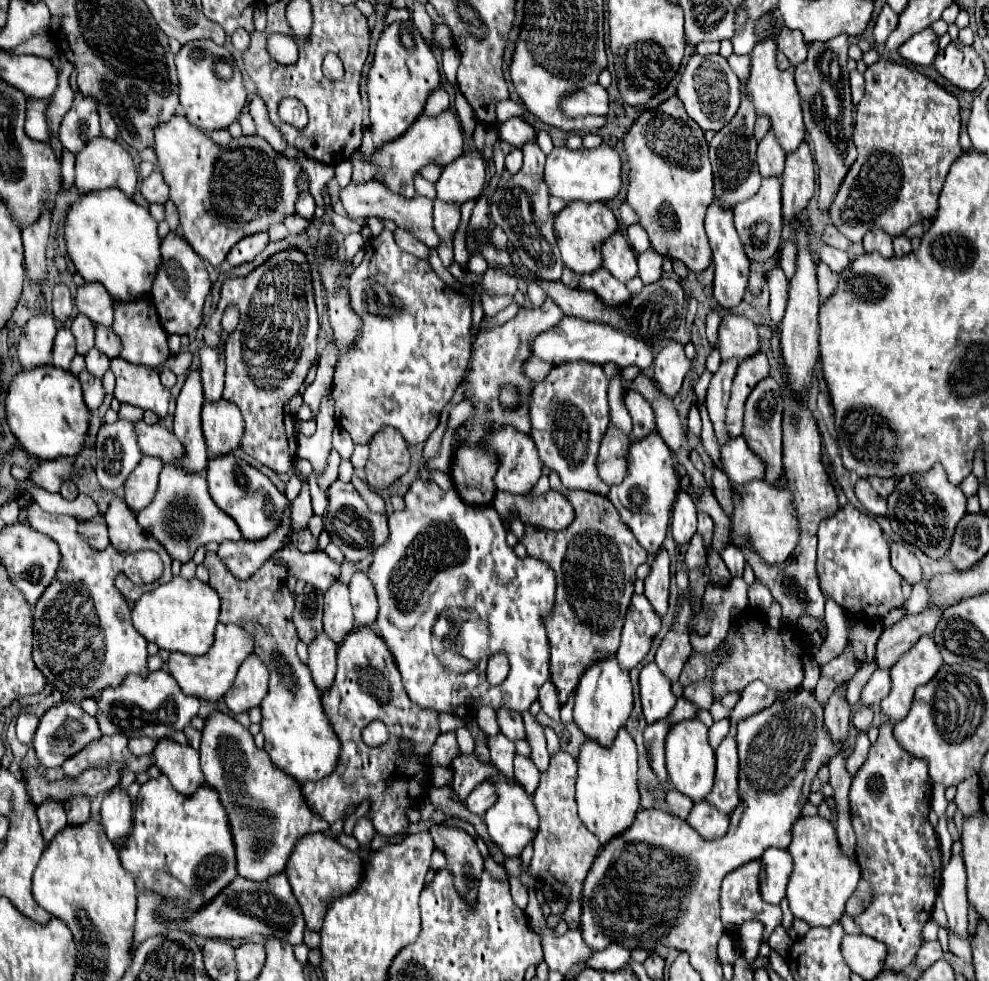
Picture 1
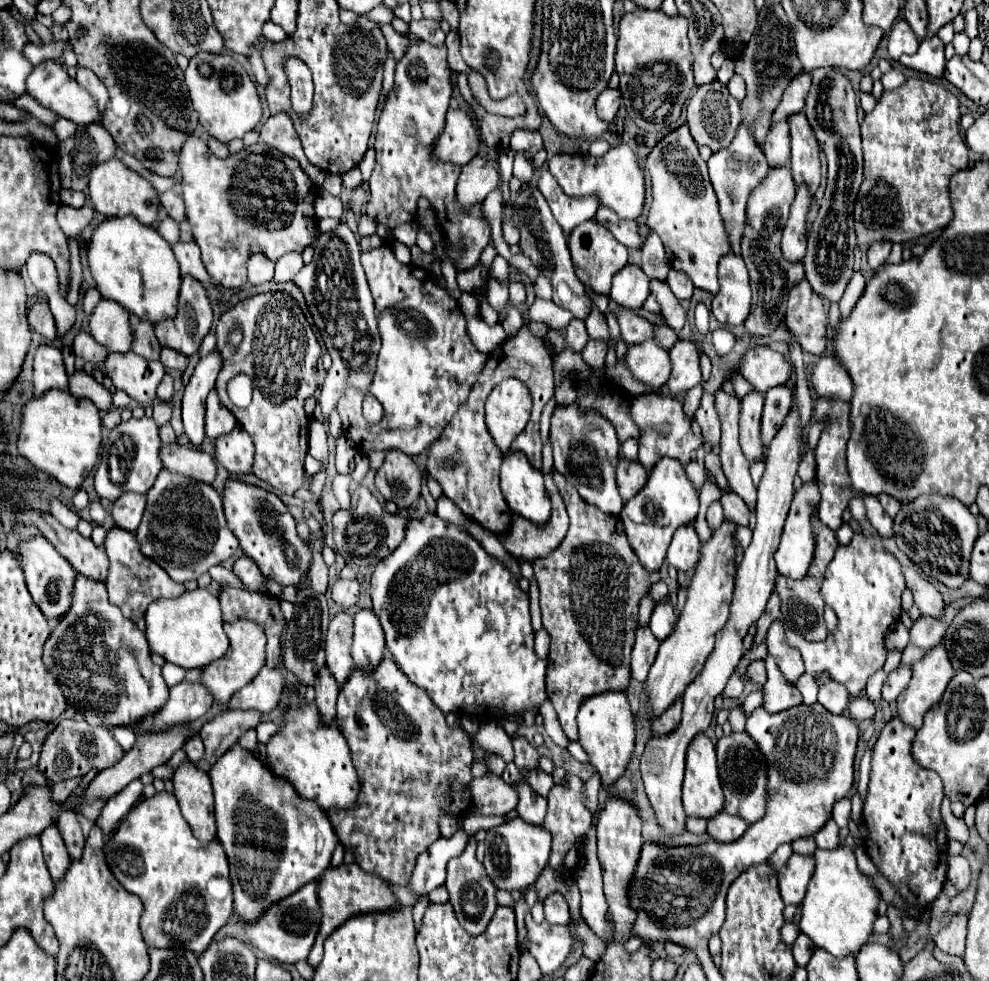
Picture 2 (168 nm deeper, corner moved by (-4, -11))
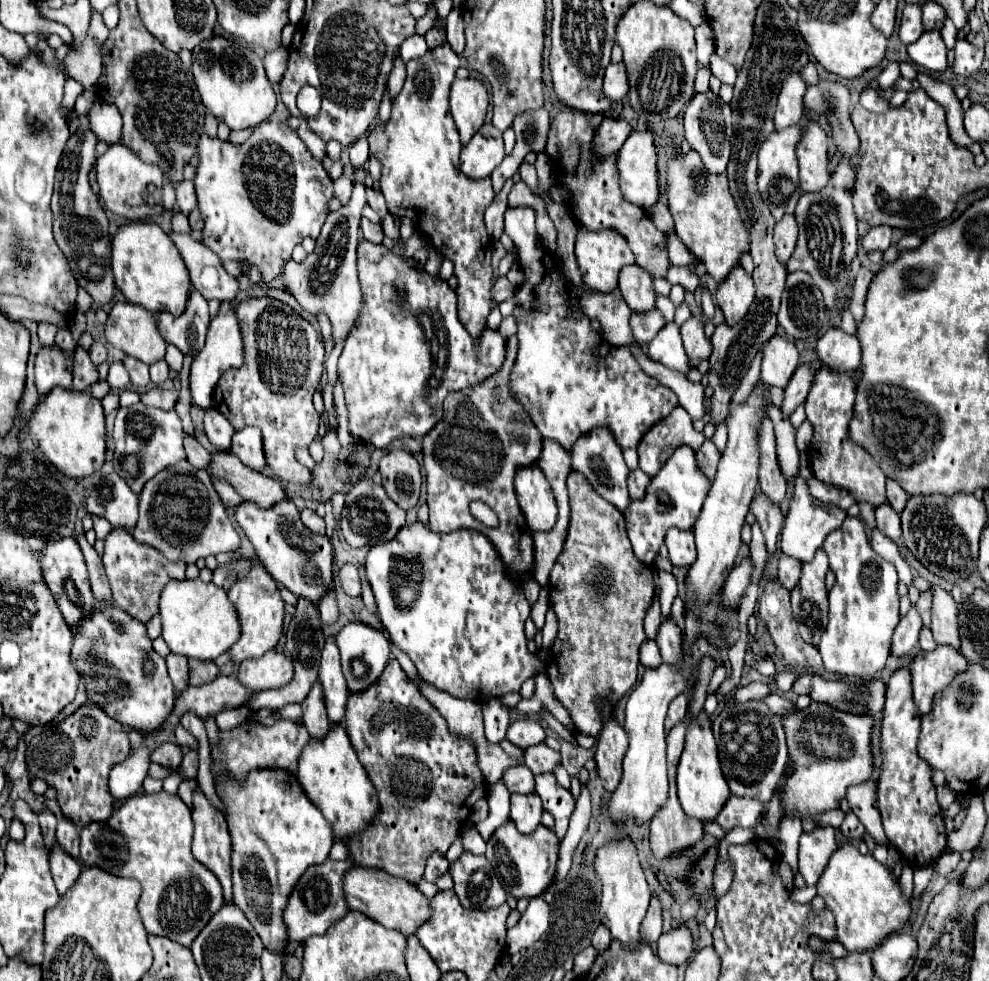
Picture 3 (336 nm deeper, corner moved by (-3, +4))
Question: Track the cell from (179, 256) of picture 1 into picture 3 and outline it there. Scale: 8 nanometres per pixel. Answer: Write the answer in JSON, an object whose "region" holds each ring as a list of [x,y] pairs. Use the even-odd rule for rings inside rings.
{"region":[[[191,288],[187,306],[181,316],[175,318],[169,312],[157,312],[155,320],[165,342],[175,344],[183,354],[195,356],[205,344],[205,334],[211,318],[207,300],[201,296],[197,288]]]}

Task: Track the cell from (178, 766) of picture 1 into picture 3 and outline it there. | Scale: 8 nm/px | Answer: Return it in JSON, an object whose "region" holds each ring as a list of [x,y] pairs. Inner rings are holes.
{"region":[[[197,786],[193,790],[193,856],[205,864],[211,872],[215,872],[215,876],[219,878],[219,882],[223,884],[223,894],[227,904],[231,902],[231,838],[229,838],[229,830],[227,830],[227,822],[225,816],[221,814],[221,810],[217,810],[213,806],[213,802],[203,794],[203,790]]]}

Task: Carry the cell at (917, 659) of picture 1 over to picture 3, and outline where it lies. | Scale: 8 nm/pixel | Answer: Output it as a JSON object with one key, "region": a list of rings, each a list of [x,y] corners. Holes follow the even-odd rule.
{"region":[[[939,644],[933,652],[919,650],[911,658],[913,700],[921,714],[931,710],[933,696],[953,680],[955,672],[961,672],[963,668],[967,668],[967,660],[947,644]]]}

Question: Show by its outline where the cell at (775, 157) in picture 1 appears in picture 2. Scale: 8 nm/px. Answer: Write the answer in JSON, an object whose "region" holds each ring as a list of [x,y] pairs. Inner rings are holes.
{"region":[[[788,119],[772,125],[764,143],[764,155],[770,167],[778,167],[790,161],[790,131]]]}

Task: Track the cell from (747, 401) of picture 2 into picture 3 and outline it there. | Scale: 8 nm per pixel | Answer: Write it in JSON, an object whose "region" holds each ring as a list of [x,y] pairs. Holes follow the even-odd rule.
{"region":[[[763,416],[757,430],[757,446],[759,446],[759,486],[771,500],[779,504],[785,498],[787,482],[779,470],[775,452],[775,430],[771,418],[767,416]]]}

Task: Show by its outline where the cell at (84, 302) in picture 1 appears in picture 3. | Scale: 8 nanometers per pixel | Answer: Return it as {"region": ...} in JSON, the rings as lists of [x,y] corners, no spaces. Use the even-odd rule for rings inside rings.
{"region":[[[115,302],[111,306],[111,312],[107,316],[107,324],[105,324],[105,338],[111,346],[123,350],[125,354],[145,362],[145,364],[153,364],[157,360],[165,358],[165,346],[167,342],[159,336],[159,330],[155,328],[155,314],[147,312],[145,308],[141,308],[139,304],[131,304],[131,302]]]}

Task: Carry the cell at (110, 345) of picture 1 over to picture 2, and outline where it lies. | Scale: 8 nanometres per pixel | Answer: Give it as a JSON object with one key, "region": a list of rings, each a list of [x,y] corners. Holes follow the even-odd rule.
{"region":[[[110,353],[106,359],[108,377],[112,385],[128,393],[134,401],[142,405],[152,405],[156,399],[156,387],[166,375],[160,361],[148,361],[136,353]]]}

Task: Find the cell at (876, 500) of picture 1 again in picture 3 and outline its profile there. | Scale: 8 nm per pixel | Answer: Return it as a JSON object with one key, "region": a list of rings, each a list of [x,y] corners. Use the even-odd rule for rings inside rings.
{"region":[[[885,502],[881,506],[875,508],[875,520],[877,520],[877,528],[889,536],[891,540],[899,540],[901,538],[901,522],[899,522],[899,514]]]}

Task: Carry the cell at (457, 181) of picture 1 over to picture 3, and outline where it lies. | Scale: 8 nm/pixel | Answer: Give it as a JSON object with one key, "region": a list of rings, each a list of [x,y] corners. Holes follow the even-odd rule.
{"region":[[[477,132],[477,136],[471,138],[471,142],[461,150],[461,172],[473,180],[487,178],[503,158],[503,138]]]}

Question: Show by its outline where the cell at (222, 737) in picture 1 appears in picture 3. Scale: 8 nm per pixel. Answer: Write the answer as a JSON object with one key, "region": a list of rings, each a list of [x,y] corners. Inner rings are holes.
{"region":[[[255,768],[247,772],[243,788],[223,788],[217,790],[225,806],[225,820],[231,834],[231,874],[233,874],[233,904],[241,908],[247,920],[253,924],[261,936],[265,948],[271,948],[277,954],[283,954],[287,940],[283,940],[283,904],[291,894],[291,888],[297,884],[299,876],[311,866],[327,860],[329,850],[335,842],[333,828],[321,810],[307,798],[297,778],[287,770],[273,768]]]}

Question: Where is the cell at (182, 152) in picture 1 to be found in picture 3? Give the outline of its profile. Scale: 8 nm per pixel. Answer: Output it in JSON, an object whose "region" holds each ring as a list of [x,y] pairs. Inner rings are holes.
{"region":[[[273,118],[259,126],[255,126],[251,138],[243,144],[219,142],[219,138],[209,138],[201,134],[199,144],[199,166],[195,172],[195,192],[199,212],[205,220],[203,228],[203,244],[211,248],[221,260],[237,260],[251,262],[259,266],[263,272],[263,282],[271,282],[279,276],[279,270],[285,260],[291,258],[293,246],[301,244],[305,236],[317,238],[321,226],[329,214],[327,202],[333,196],[333,180],[325,172],[319,160],[311,156],[303,140],[281,120]]]}

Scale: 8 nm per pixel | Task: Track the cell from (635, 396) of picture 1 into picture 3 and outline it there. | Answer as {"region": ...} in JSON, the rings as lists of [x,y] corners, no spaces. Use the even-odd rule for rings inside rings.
{"region":[[[679,404],[671,410],[671,414],[663,420],[659,420],[639,442],[639,466],[649,476],[655,476],[659,470],[659,464],[671,456],[671,452],[679,444],[687,444],[691,448],[701,448],[705,442],[703,432],[695,432],[693,420],[687,414],[687,410]]]}

